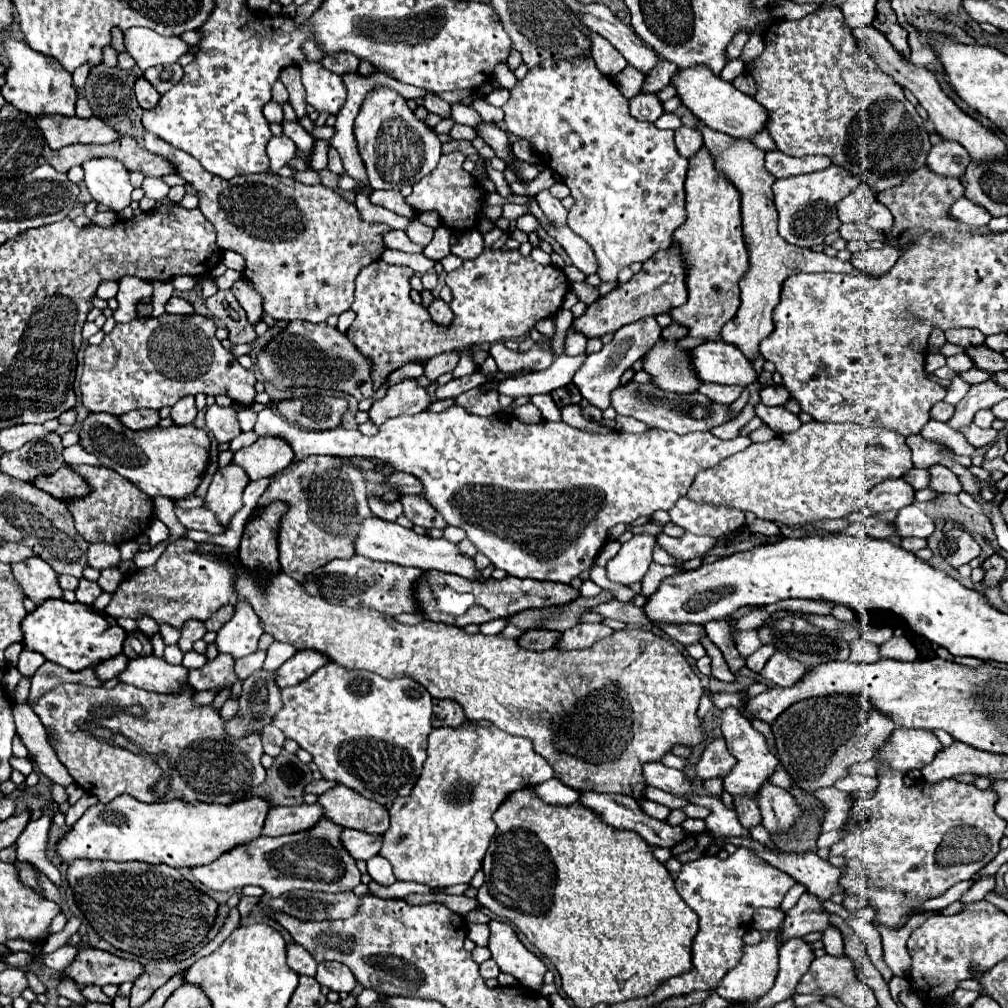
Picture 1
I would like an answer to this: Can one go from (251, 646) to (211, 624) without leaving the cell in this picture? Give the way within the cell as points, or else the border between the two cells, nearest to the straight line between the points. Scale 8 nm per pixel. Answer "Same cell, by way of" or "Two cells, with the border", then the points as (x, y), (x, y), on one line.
Two cells, with the border (218, 633), (220, 631), (220, 628), (222, 628), (222, 626), (224, 626), (226, 622), (229, 622), (233, 618), (235, 612), (235, 602)

